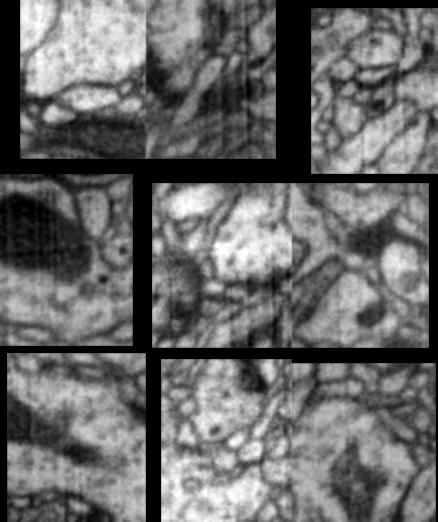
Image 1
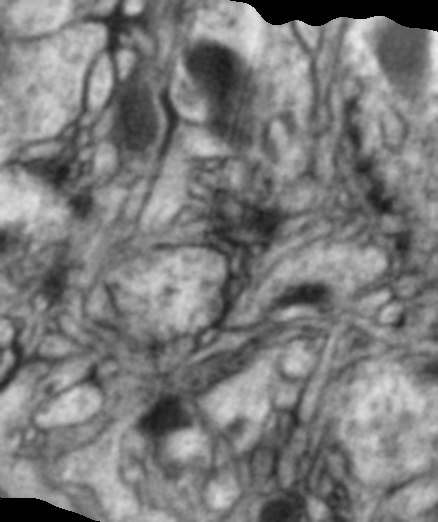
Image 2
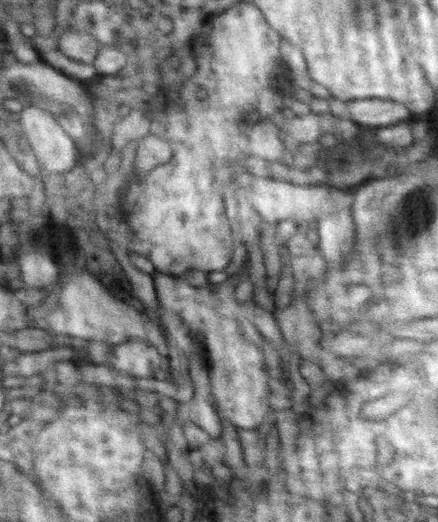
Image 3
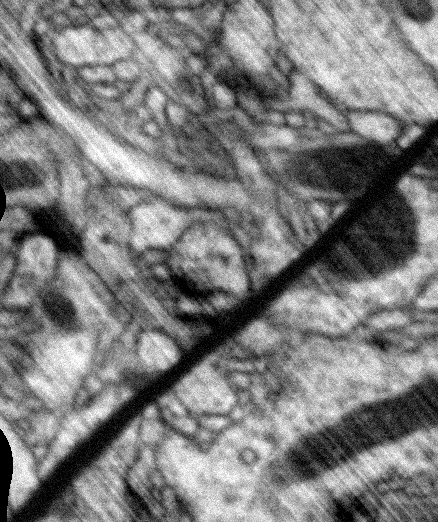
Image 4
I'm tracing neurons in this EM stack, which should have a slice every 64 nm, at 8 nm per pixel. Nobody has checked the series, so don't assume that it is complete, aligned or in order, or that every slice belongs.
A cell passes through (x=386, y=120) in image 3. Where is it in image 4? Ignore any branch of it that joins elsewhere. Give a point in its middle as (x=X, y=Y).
(x=377, y=128)

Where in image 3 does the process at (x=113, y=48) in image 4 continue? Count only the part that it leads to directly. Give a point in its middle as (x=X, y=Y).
(x=79, y=47)

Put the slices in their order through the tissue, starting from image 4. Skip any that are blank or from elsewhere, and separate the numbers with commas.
4, 1, 2, 3

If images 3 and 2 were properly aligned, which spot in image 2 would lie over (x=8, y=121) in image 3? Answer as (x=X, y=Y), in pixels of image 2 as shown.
(x=44, y=444)

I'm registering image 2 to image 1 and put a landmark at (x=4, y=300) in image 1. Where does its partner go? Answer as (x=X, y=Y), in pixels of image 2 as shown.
(x=296, y=72)

